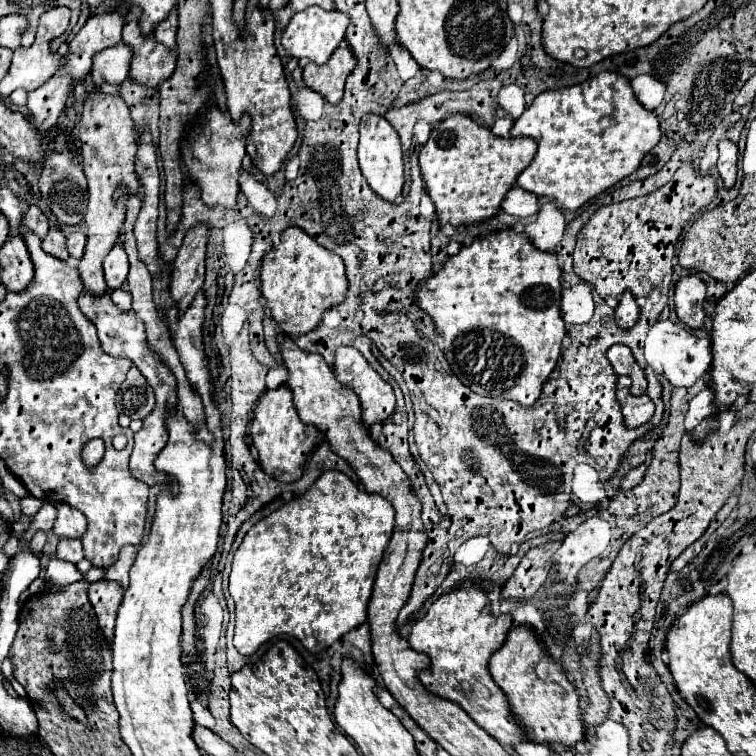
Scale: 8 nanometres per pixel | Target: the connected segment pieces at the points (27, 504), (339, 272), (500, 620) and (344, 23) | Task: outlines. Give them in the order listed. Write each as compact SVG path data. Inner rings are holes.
M26 496L20 500L22 504L22 514L24 516L34 516L42 508L42 500L36 500L34 496Z
M286 228L280 236L280 244L262 258L260 290L268 298L278 328L288 336L302 336L316 328L328 308L344 302L348 280L342 258L322 248L304 230Z
M470 584L470 588L456 588L442 594L430 606L426 616L414 622L408 642L414 650L430 656L432 666L420 674L422 684L430 692L460 704L490 736L494 736L500 744L514 748L526 738L510 712L504 692L496 686L488 672L488 660L504 644L514 620L510 620L510 614L500 614L496 618L488 604L490 602L480 584Z
M310 6L302 12L296 12L292 20L288 22L284 34L282 34L282 46L298 60L308 58L316 64L326 64L332 52L338 48L338 44L344 40L344 32L348 28L348 16L338 10L322 10L318 6Z

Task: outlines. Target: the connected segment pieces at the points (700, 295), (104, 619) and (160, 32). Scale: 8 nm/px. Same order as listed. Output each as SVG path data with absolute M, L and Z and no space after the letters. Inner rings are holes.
M684 276L676 282L674 288L674 306L678 318L688 328L700 328L706 322L704 312L706 302L706 284L698 276Z
M100 580L100 582L92 582L90 590L88 590L90 602L96 610L98 616L98 626L104 634L104 638L108 642L112 642L114 636L114 620L116 620L116 612L118 606L122 604L122 596L124 596L124 588L116 582L110 580Z
M174 8L174 14L168 14L166 20L162 20L156 28L154 28L154 36L160 44L174 48L176 46L176 28L178 28L178 10Z

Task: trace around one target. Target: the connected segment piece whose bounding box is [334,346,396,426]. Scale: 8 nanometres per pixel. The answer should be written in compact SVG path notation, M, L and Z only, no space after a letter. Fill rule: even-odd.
M340 346L340 348L336 350L334 372L336 372L336 378L338 378L342 384L350 386L350 388L354 390L354 394L358 396L360 408L362 408L362 422L364 422L366 426L372 426L374 422L384 422L384 420L394 412L396 396L394 396L394 392L392 392L392 386L380 378L380 374L366 362L366 358L364 358L356 348Z

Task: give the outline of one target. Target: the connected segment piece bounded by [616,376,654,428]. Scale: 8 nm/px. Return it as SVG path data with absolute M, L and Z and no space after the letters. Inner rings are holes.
M618 376L616 396L618 396L622 416L624 416L624 424L628 428L638 428L652 418L654 402L646 394L644 396L632 396L628 388L630 388L630 378L628 376Z

